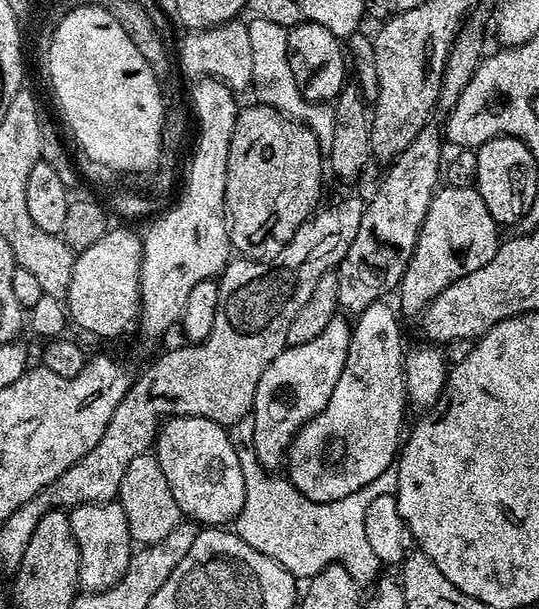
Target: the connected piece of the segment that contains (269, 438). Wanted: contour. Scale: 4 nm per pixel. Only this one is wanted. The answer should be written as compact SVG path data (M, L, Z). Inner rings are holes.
M337 315L330 319L326 331L322 331L318 339L301 345L288 345L273 359L270 367L262 371L250 414L254 419L254 455L258 455L261 467L269 471L276 471L279 465L281 468L296 432L313 421L330 403L330 395L334 395L334 387L338 387L338 375L342 375L346 367L351 342L349 318Z

